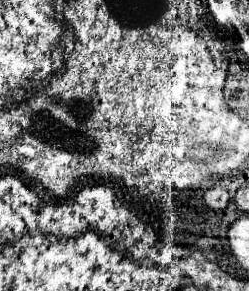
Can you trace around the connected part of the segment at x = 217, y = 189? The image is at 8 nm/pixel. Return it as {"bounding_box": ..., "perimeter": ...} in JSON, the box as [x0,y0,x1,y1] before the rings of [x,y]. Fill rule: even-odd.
{"bounding_box":[203,185,231,211],"perimeter":[[[215,185],[208,189],[203,199],[205,204],[214,211],[225,209],[231,201],[228,190],[221,185]]]}

